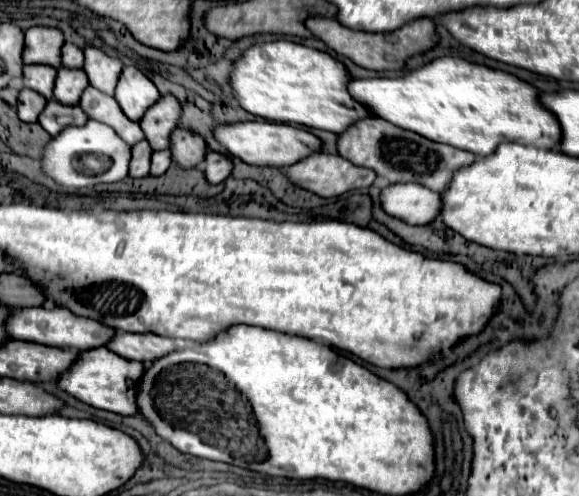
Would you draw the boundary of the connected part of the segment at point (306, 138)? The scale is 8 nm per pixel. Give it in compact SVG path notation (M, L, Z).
M243 121L243 123L217 123L213 127L215 139L233 155L249 165L271 165L285 167L297 163L305 155L319 151L319 139L305 129L297 129L285 123L267 121Z

